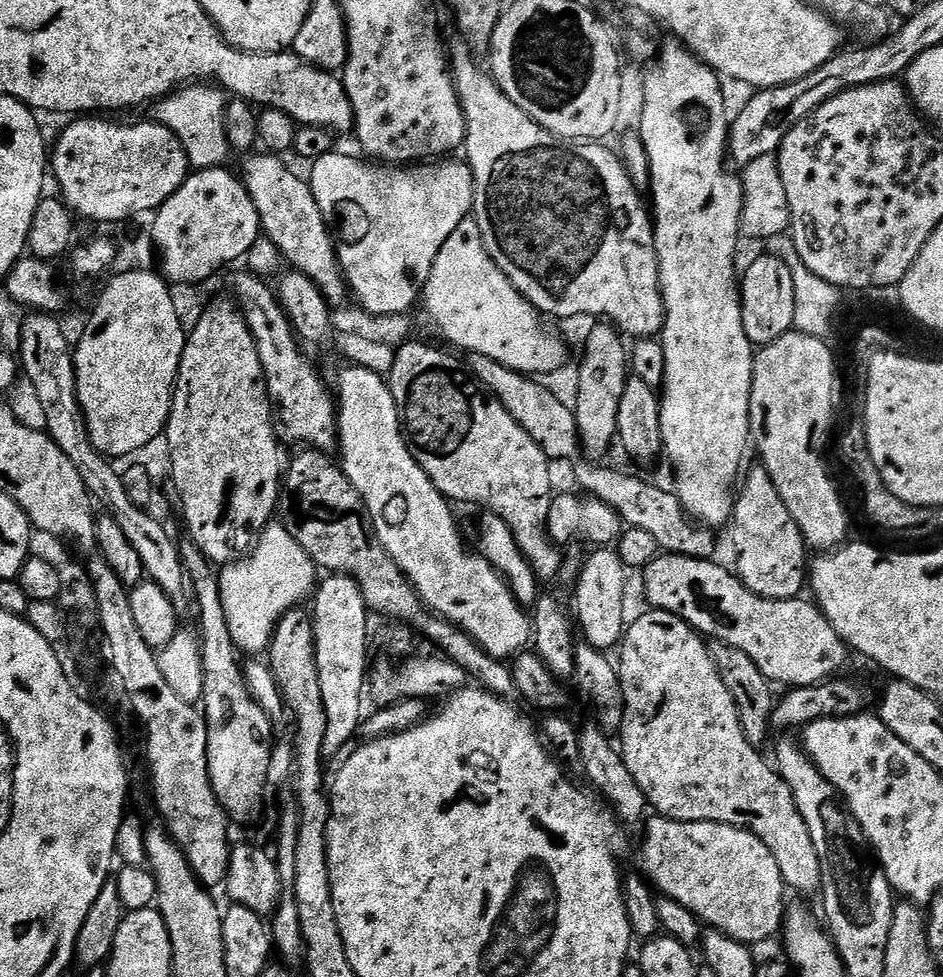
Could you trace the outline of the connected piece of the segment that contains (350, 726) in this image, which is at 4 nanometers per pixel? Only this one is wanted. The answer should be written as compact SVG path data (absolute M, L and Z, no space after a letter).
M347 574L325 575L314 589L311 604L314 662L318 666L318 687L322 689L322 706L326 714L326 742L322 742L322 750L325 757L332 758L340 751L343 753L353 743L352 739L357 739L360 725L366 719L364 700L366 704L366 685L370 680L370 613L367 602L362 598L358 582Z

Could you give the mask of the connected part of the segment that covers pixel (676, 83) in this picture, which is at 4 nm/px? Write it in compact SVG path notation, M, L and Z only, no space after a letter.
M671 43L659 45L653 68L644 76L644 109L640 112L638 128L652 175L650 215L654 221L652 233L660 271L660 293L664 299L664 327L658 333L666 358L660 425L663 451L666 456L668 452L669 462L676 467L676 497L689 516L713 530L720 530L731 521L740 463L744 460L744 451L750 448L748 411L754 345L746 338L742 326L738 268L736 272L736 247L742 241L740 215L744 186L737 173L735 176L728 172L726 163L730 112L724 109L721 77L683 44Z

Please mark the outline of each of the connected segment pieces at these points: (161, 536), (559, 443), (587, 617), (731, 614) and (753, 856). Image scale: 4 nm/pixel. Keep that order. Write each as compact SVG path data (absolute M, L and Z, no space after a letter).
M32 314L25 319L21 338L18 343L18 356L22 369L22 376L25 381L33 384L34 391L38 394L39 401L42 402L43 413L46 414L46 433L57 444L58 448L74 462L74 467L82 476L85 482L86 490L92 497L93 501L99 507L104 507L107 515L116 519L118 526L122 526L122 534L126 534L126 538L130 542L130 546L134 546L138 558L142 558L142 566L144 567L147 579L153 580L158 586L162 586L164 593L174 602L174 610L177 614L184 618L187 617L188 607L193 607L194 600L190 595L189 575L185 572L184 563L181 560L181 549L178 544L172 541L172 536L155 520L151 515L151 511L134 506L134 502L130 502L130 497L126 495L126 486L122 486L122 478L117 469L112 469L113 461L102 455L90 442L90 434L86 426L86 418L82 406L78 402L78 386L76 385L76 358L74 355L73 345L68 344L68 336L64 333L62 325L56 321L57 317L52 314Z
M471 353L467 357L466 367L496 399L506 406L510 418L522 426L534 442L545 454L549 461L568 460L581 455L580 432L576 428L576 413L571 407L568 408L548 388L543 388L539 379L525 376L523 372L515 372L513 368L502 366L502 362L494 362L494 358L486 358L486 354Z
M600 546L595 549L592 557L583 561L580 578L574 585L576 591L576 608L574 604L574 620L582 633L583 639L590 645L601 650L612 650L619 645L624 638L626 619L624 620L624 572L626 566L620 560L619 551L608 546Z
M657 555L643 569L644 596L653 609L681 616L690 627L696 629L709 641L734 646L734 650L742 650L754 661L754 666L762 670L764 677L773 685L786 684L792 688L811 687L823 684L829 678L843 673L844 663L850 657L850 649L844 639L830 626L824 613L811 599L767 600L752 591L736 577L731 567L723 568L715 559L699 560L689 556Z
M659 814L653 817L652 821L647 821L648 829L644 832L644 857L640 860L639 871L661 897L686 906L686 910L693 912L709 929L749 946L754 942L762 942L762 938L776 936L781 931L786 919L786 907L783 904L786 885L782 870L778 870L778 862L774 862L774 854L766 850L766 842L744 828L729 824L683 824L681 820L671 820Z

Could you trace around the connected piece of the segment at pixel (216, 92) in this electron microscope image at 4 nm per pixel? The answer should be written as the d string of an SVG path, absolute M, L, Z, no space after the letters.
M193 82L165 96L155 105L155 123L166 126L183 139L188 163L193 169L218 168L229 163L227 160L230 149L224 121L225 103L225 93L219 87L208 82Z

